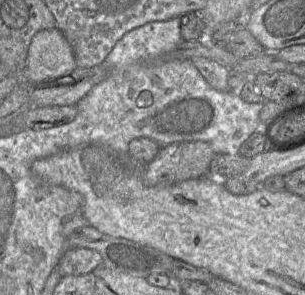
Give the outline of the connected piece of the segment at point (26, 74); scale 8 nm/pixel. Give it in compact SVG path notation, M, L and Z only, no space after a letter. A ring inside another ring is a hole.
M57 28L38 31L29 45L22 78L42 83L69 76L77 68L73 49Z

